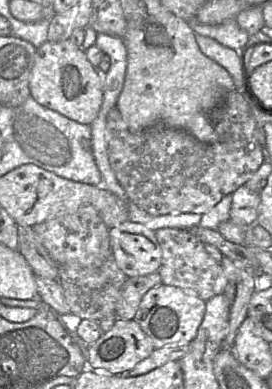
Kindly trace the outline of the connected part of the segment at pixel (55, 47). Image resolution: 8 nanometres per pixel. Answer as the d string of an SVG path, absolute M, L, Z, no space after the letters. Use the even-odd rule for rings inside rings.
M70 39L59 41L59 42L51 42L46 40L43 44L36 47L34 65L32 67L30 79L29 79L29 89L33 99L37 101L40 105L47 107L48 109L51 109L53 111L56 111L73 121L76 121L81 124L90 125L96 119L101 108L102 99L103 99L103 84L104 81L103 81L102 72L99 70L98 67L94 67L90 63L90 61L86 57L85 51L81 47L78 47L75 44L73 44Z

